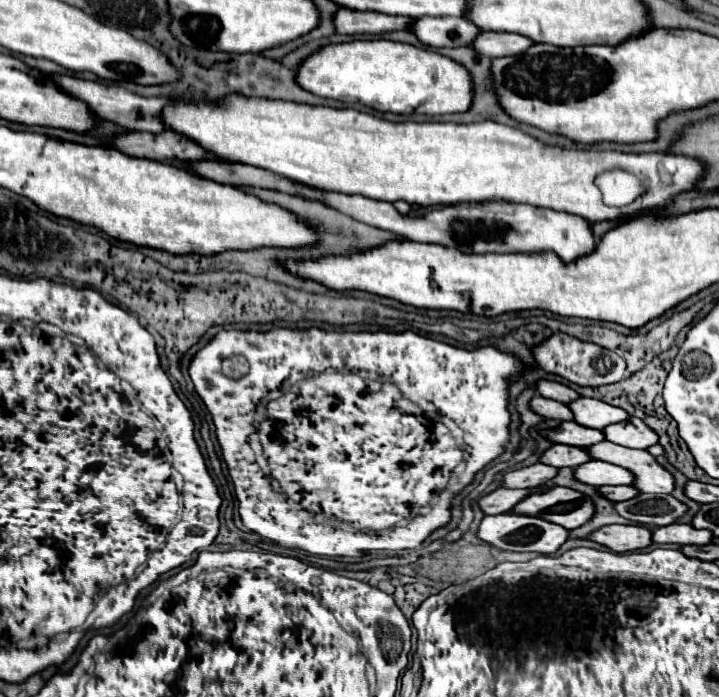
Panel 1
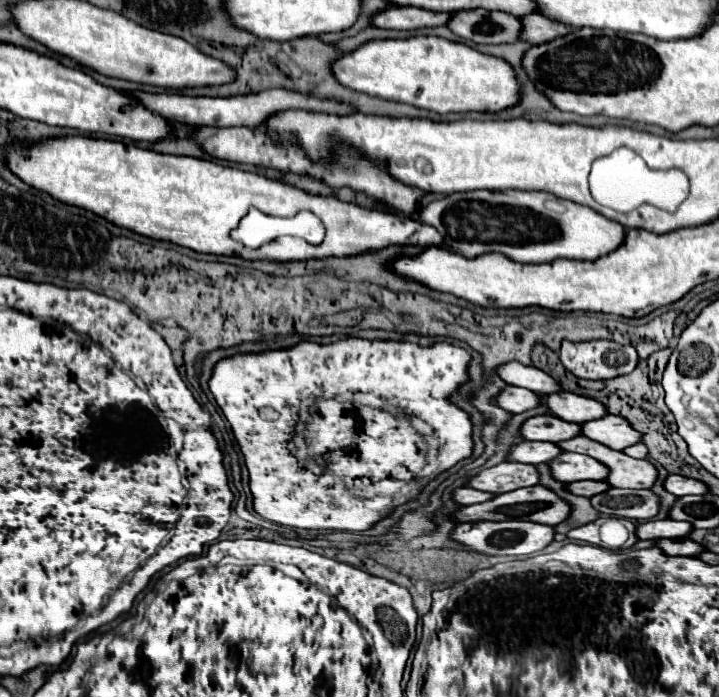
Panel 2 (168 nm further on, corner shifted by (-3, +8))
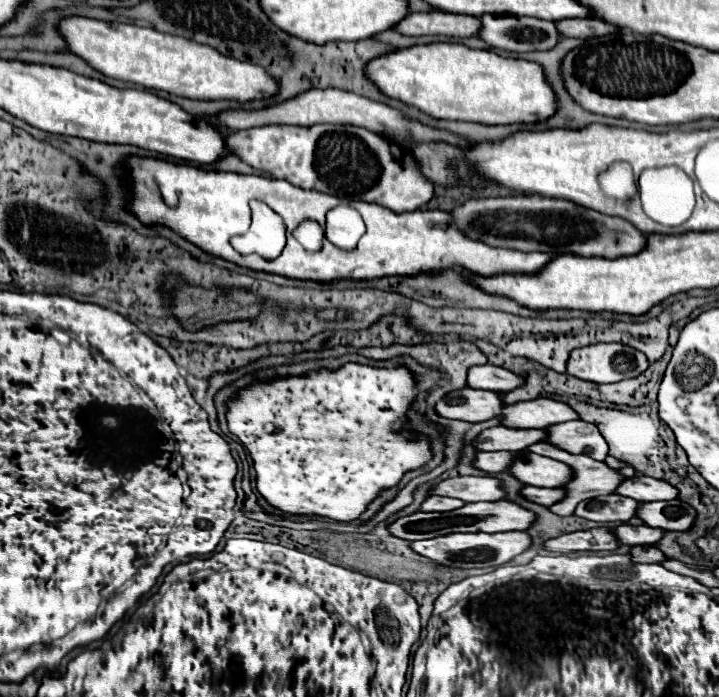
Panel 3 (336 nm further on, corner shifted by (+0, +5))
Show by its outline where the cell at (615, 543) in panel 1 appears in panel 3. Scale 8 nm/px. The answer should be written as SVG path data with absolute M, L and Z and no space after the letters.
M594 528L584 532L572 532L556 536L542 546L548 552L558 554L572 554L572 552L594 552Z

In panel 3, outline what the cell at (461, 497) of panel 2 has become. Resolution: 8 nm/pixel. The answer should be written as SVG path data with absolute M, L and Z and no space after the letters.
M428 496L428 498L422 502L420 510L422 510L422 512L450 512L450 510L460 508L460 506L464 506L464 502L462 502L462 500L458 500L458 498Z

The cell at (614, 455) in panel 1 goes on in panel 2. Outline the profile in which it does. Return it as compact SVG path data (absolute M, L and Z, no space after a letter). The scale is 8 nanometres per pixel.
M573 437L567 441L559 441L563 451L585 453L609 467L609 477L605 479L611 487L619 485L651 485L657 481L657 469L649 459L635 459L629 457L625 451L607 449L607 445L599 445L589 437Z

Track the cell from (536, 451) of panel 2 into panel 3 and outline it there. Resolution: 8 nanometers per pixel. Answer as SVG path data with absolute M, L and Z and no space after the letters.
M478 452L472 466L482 472L494 474L494 472L504 472L514 458L516 458L514 452Z

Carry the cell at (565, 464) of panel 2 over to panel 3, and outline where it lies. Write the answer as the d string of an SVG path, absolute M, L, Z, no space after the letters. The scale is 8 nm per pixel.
M532 452L520 454L508 468L508 472L524 486L558 488L572 478L572 470L552 458L544 458Z

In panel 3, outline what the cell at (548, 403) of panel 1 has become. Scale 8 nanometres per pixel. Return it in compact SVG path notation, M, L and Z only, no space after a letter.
M460 388L452 390L444 398L440 398L434 406L438 416L448 420L464 420L464 422L484 422L502 414L504 404L496 392Z

